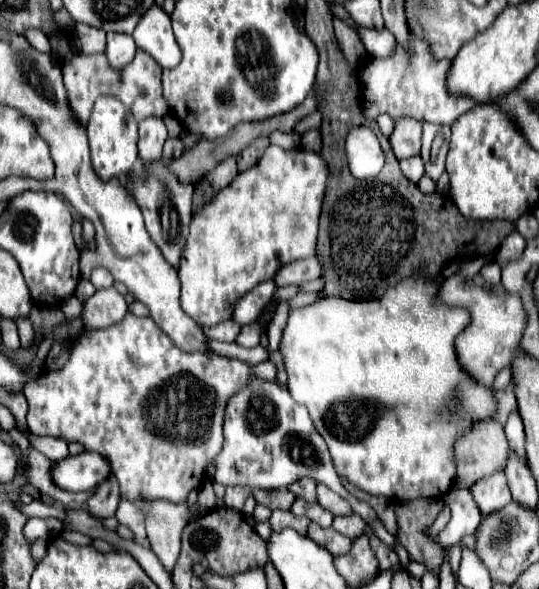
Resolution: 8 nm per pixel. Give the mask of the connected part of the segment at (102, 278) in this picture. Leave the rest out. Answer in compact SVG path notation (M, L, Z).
M97 266L97 270L93 270L93 272L91 272L89 280L91 280L91 284L93 284L97 290L107 288L107 286L113 286L113 276L111 276L111 274L109 274L109 270L105 270L103 266L101 266L101 268Z

